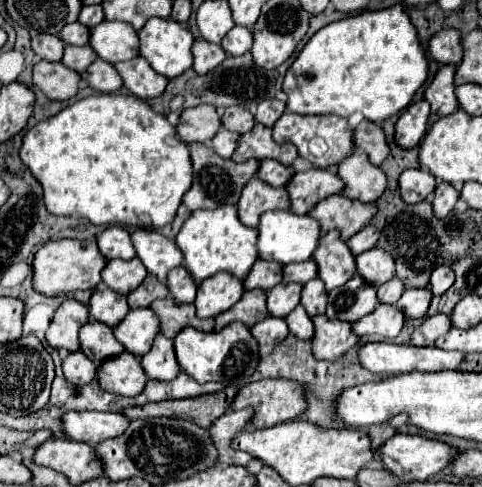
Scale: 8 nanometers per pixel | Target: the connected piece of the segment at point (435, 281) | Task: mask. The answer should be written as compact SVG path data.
M441 265L437 267L433 273L431 273L431 283L429 283L429 289L433 295L443 295L451 285L453 285L453 269L447 267L447 265Z

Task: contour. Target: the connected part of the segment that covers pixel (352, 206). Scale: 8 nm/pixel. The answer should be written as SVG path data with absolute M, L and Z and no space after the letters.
M331 195L313 207L309 211L309 217L319 223L323 233L337 229L341 233L341 239L347 241L369 223L369 219L375 215L375 209L377 207L371 203L357 203L345 195Z

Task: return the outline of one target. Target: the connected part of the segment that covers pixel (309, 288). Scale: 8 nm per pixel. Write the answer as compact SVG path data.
M311 279L309 283L303 285L303 291L301 291L301 305L305 307L307 315L311 315L311 317L325 313L327 291L325 291L321 279Z

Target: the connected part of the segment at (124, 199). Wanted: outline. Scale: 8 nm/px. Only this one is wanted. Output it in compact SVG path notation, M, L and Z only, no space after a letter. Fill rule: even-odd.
M91 95L67 105L25 133L19 159L41 183L49 213L85 217L93 225L159 229L175 219L177 207L193 181L189 149L177 137L175 127L167 123L165 115L155 113L133 95Z

